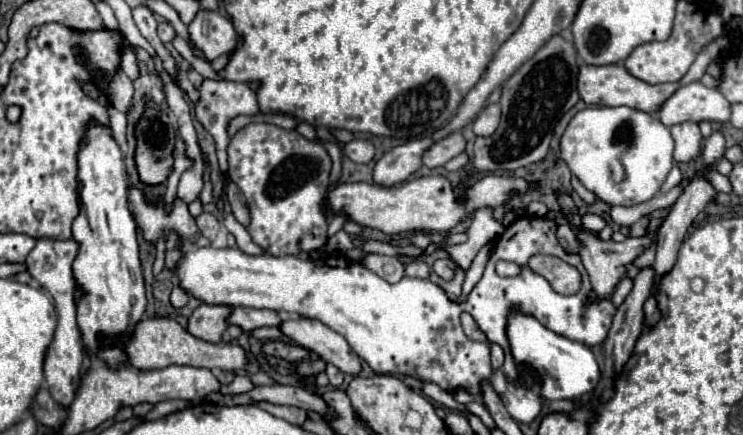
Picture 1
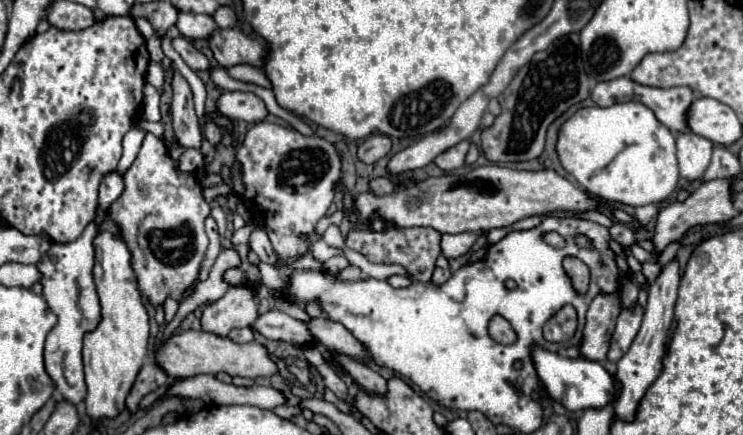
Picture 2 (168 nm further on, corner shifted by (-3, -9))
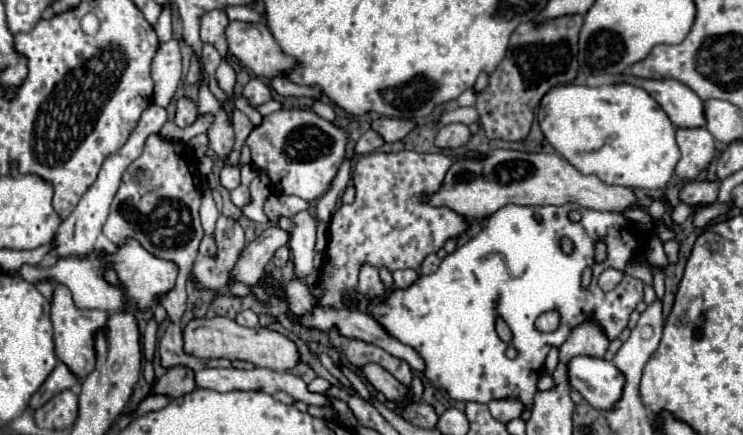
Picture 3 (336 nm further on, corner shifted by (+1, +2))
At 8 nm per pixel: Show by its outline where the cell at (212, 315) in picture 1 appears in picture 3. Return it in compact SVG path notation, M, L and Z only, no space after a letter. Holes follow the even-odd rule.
M267 228L255 242L249 242L237 260L229 290L235 298L245 298L253 294L253 286L259 284L265 266L273 258L273 252L289 242L289 234L281 228Z

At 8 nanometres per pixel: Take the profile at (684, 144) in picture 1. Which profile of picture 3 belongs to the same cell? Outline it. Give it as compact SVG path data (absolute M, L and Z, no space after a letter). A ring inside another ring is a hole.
M677 128L677 146L681 160L675 174L683 180L693 180L707 168L715 154L715 140L707 128Z

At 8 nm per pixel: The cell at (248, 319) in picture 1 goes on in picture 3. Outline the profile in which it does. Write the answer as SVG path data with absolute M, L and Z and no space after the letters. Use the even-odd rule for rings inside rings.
M315 304L309 312L305 312L305 314L301 314L301 316L295 316L293 312L287 312L287 316L289 316L291 322L299 322L301 326L311 328L311 330L319 330L319 332L329 332L329 330L337 328L337 332L339 332L341 336L345 336L345 338L355 338L355 340L363 340L363 342L367 342L367 344L375 344L375 346L383 348L385 352L389 352L391 356L395 356L395 358L399 358L399 360L405 360L413 370L417 370L417 372L423 372L423 370L425 370L425 362L417 356L417 352L415 352L413 348L409 348L409 346L397 342L395 338L391 338L391 336L381 328L381 324L377 324L377 322L375 322L369 314L365 314L365 312L347 310L347 308L327 308L327 306Z

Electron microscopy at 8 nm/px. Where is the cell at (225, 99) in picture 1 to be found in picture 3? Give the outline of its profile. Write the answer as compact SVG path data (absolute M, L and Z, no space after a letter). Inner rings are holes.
M255 78L255 80L249 80L245 84L241 96L247 98L253 106L259 106L259 104L265 104L265 102L271 100L271 88L269 88L269 84L265 84L259 78Z

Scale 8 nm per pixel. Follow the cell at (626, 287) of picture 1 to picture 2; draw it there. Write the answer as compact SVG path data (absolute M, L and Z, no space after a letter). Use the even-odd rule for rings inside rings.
M639 305L633 307L631 311L623 311L619 315L617 327L615 327L615 333L613 333L613 339L611 339L611 349L607 353L609 363L617 363L627 353L627 349L631 347L637 331L639 331L641 317L643 317L643 311L641 311Z

